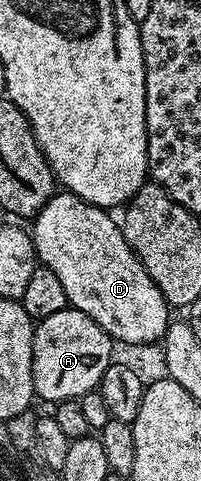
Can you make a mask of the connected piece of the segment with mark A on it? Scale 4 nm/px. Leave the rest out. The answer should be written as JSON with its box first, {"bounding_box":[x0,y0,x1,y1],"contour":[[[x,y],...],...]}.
{"bounding_box":[34,306,114,400],"contour":[[[71,306],[58,310],[58,314],[50,314],[50,318],[42,318],[35,325],[34,334],[34,390],[39,399],[52,400],[79,400],[88,392],[99,389],[102,374],[114,362],[112,337],[94,322],[82,310]]]}

